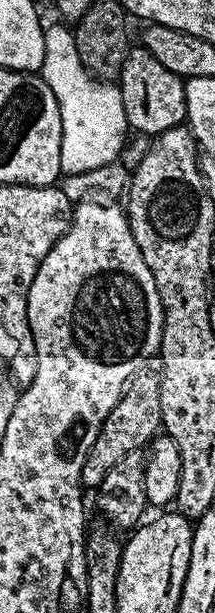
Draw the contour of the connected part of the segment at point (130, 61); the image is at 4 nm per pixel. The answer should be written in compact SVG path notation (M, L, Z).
M142 45L129 46L125 60L122 61L118 76L118 86L122 95L122 104L126 121L133 132L155 137L166 133L166 129L181 126L187 120L185 80L170 73L154 53Z

